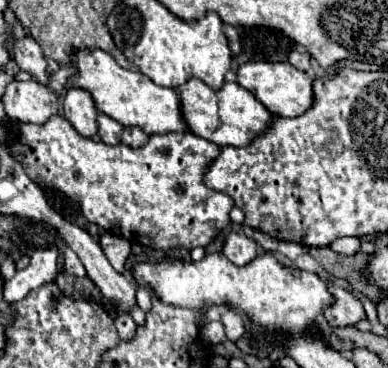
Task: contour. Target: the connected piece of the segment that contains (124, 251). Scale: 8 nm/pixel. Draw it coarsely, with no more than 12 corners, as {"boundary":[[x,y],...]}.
{"boundary":[[104,234],[100,246],[110,264],[124,272],[130,242]]}

